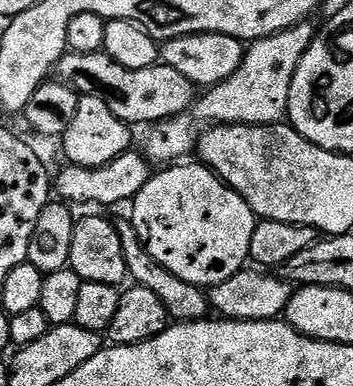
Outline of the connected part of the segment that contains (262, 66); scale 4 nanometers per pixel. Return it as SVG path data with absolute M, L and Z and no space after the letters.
M307 20L288 28L284 32L276 32L267 38L258 38L249 43L244 60L228 80L209 87L206 94L197 99L192 113L178 115L177 118L166 118L162 122L153 123L140 143L147 158L154 164L174 164L196 146L196 130L194 134L194 118L202 124L216 126L272 126L281 123L288 114L288 96L290 85L294 79L296 68L308 52L310 43L316 37L316 26Z

